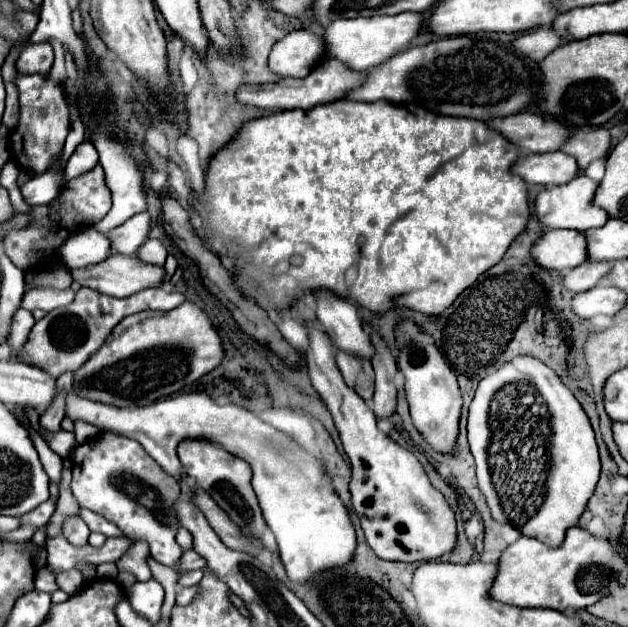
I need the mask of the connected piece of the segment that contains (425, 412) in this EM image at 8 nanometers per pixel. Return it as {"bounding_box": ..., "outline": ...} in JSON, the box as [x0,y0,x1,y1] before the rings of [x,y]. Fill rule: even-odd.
{"bounding_box":[398,322,462,456],"outline":[[[402,322],[402,326],[398,328],[398,348],[398,368],[406,378],[404,390],[416,430],[436,452],[444,456],[454,456],[458,450],[456,438],[462,408],[462,394],[456,382],[456,374],[450,370],[442,354],[438,354],[434,340],[428,334],[422,334],[422,330],[414,330],[412,322]]]}

